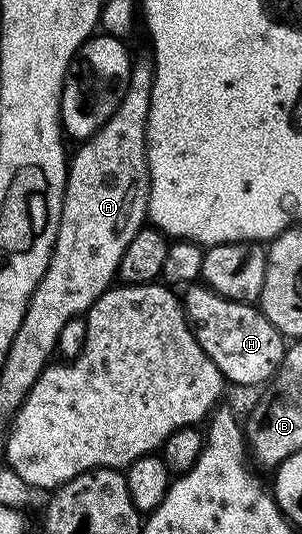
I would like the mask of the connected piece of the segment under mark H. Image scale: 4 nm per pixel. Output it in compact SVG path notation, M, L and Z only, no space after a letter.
M189 286L183 292L185 318L189 321L199 346L215 362L222 377L233 384L253 388L264 380L272 381L285 359L286 341L260 307L244 300L228 300L204 286Z

